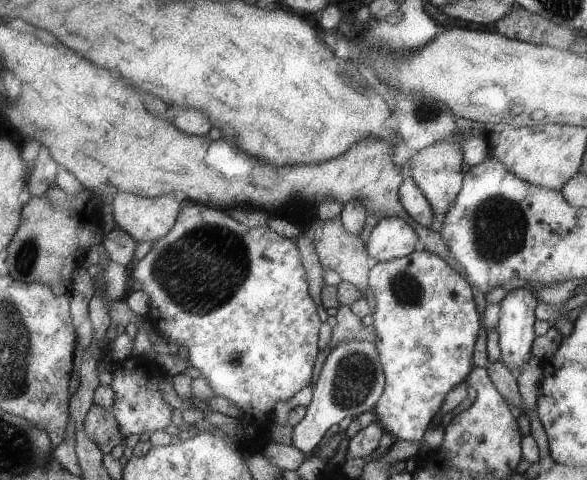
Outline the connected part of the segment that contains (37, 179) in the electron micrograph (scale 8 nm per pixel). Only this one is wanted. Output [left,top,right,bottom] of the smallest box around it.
[30,146,60,196]

